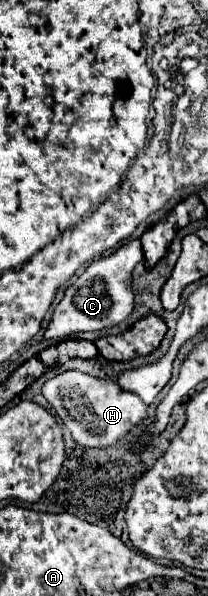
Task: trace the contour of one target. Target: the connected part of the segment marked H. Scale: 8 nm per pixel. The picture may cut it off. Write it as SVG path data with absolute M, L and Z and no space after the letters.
M64 371L48 379L42 387L42 395L56 411L56 417L66 425L72 441L84 449L102 449L116 445L134 425L146 419L146 405L128 391L122 391L118 383L96 379L80 371Z

